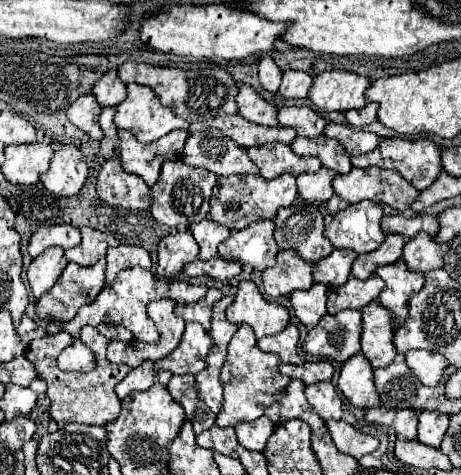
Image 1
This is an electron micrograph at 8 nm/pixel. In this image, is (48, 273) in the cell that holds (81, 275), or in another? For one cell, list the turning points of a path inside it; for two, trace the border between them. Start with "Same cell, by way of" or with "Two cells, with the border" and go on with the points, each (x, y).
Two cells, with the border (37, 301), (44, 292), (47, 292), (56, 284), (69, 261)

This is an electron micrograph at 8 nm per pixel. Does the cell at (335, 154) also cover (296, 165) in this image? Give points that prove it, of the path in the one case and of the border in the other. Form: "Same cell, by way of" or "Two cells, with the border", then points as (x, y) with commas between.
Two cells, with the border (290, 145), (292, 147), (292, 150), (294, 151), (294, 154), (297, 154), (298, 156), (317, 156), (320, 159), (322, 166)

